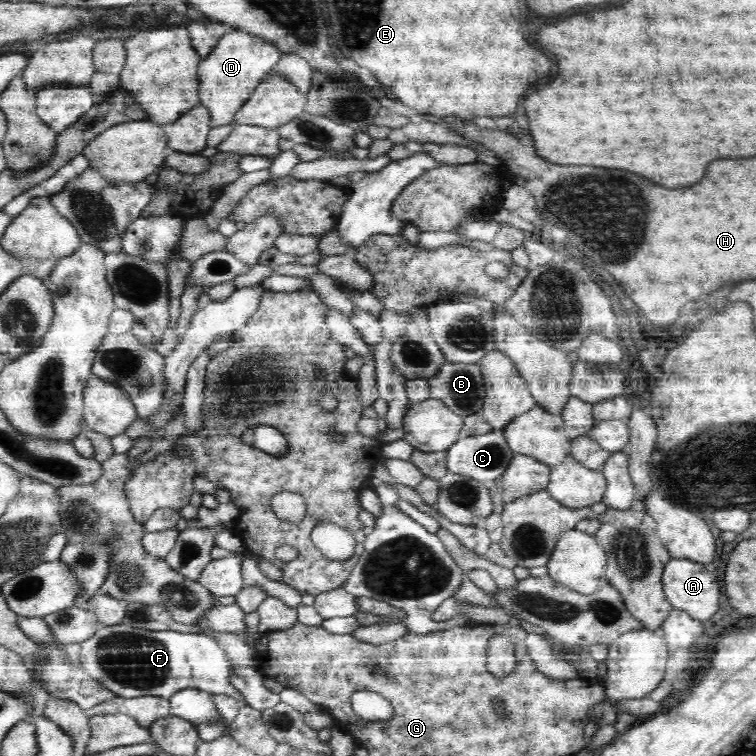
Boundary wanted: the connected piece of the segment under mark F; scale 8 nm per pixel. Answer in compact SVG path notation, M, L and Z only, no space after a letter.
M126 624L105 626L101 625L89 640L84 640L76 646L79 665L98 684L108 688L122 698L140 698L141 696L155 696L169 700L178 690L184 688L200 688L212 694L228 694L236 698L240 704L245 704L243 697L230 687L227 666L230 660L226 659L220 643L208 637L196 634L187 634L172 630L146 630L134 628Z

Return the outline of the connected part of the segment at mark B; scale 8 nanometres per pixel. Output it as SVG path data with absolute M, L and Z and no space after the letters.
M445 360L436 374L427 378L427 392L430 397L444 401L448 408L462 418L479 413L485 399L484 379L480 364Z

